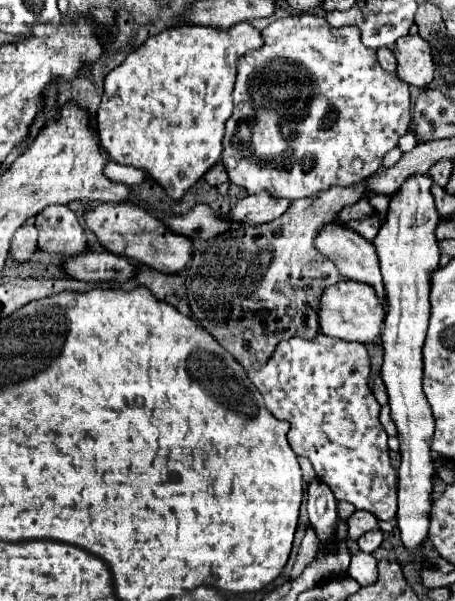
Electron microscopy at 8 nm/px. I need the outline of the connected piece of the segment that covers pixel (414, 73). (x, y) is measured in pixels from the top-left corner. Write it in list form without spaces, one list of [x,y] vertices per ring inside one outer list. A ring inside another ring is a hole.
[[[403,36],[397,40],[393,54],[397,58],[397,76],[409,86],[423,88],[433,80],[433,58],[431,48],[421,36]]]

